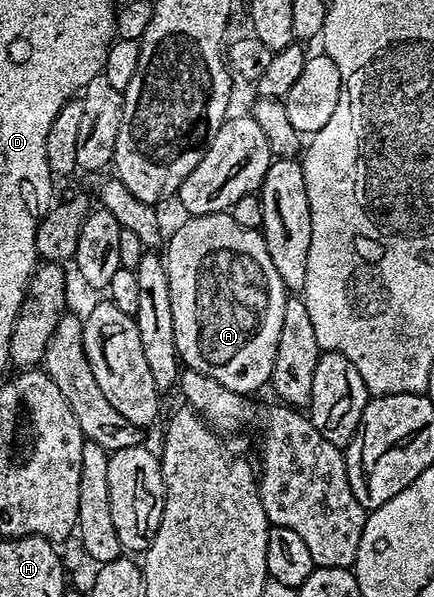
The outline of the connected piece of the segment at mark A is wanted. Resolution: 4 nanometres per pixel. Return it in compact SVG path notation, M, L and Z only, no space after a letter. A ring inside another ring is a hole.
M231 214L198 215L185 218L185 223L177 229L167 240L168 255L166 254L166 266L168 280L170 281L170 313L174 317L174 341L176 342L176 354L179 355L181 364L188 371L206 373L206 377L214 377L214 381L221 383L226 389L230 389L239 395L251 396L260 386L267 384L272 378L274 369L274 353L278 353L278 333L282 333L282 309L286 298L286 288L282 277L278 277L278 269L274 269L274 261L270 261L270 253L266 253L266 241L259 230L251 231L238 221L232 219Z

